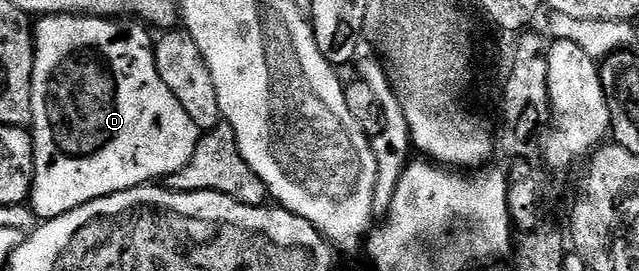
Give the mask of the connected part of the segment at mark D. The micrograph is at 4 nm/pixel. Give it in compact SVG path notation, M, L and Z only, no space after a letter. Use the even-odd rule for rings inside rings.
M42 16L36 21L33 29L35 66L33 67L33 123L31 125L35 174L33 175L31 207L38 221L54 220L56 216L67 214L92 200L160 181L166 176L183 170L183 166L187 166L195 154L199 130L195 126L195 122L191 122L187 110L183 110L179 98L175 98L175 94L171 94L171 90L167 90L163 78L159 78L159 70L155 66L155 54L153 53L155 40L149 35L151 35L150 29L132 18L108 20L98 16Z

